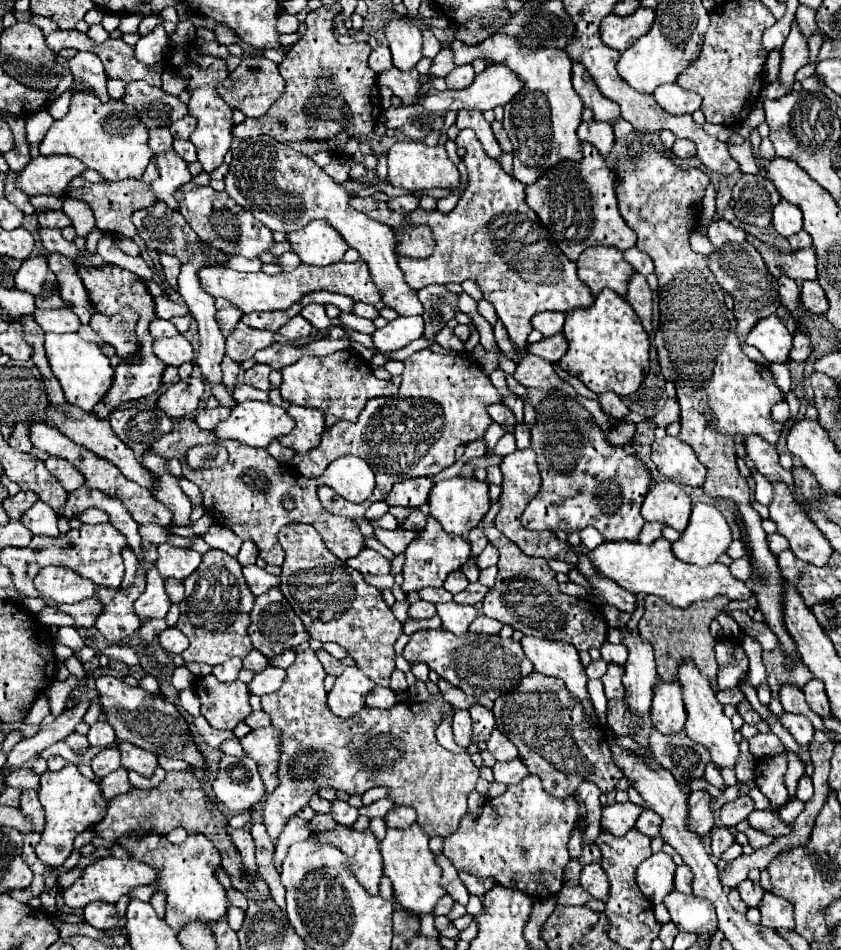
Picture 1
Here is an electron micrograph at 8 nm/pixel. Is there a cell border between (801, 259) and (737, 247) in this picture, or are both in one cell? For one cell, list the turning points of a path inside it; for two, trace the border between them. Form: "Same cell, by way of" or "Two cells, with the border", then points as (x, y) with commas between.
Two cells, with the border (747, 233), (746, 240), (758, 250), (766, 263), (768, 272), (777, 279)

